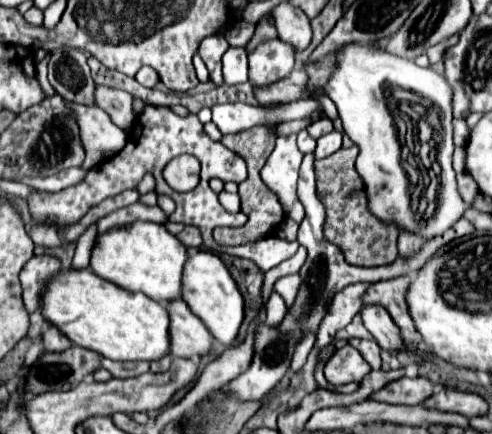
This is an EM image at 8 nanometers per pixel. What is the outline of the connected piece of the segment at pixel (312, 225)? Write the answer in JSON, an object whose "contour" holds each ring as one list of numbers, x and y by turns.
{"contour":[[306,154,300,166,300,178,298,178,298,198,306,208,306,216,300,224,298,230,298,244,302,244,308,250,308,258,304,268,300,270,300,278,302,278,302,286,296,298,296,304,286,312,282,324,278,328,270,328,266,326,266,322,260,322,260,326,256,328,256,348,254,348,254,360,252,366,248,368,248,372,244,372,242,376,238,376,236,380,232,380,230,384,224,386,224,392,234,392,236,396,240,396,242,400,260,400,266,394,270,394,278,382,284,378,284,374,288,372,290,366,290,358,296,346,296,340,300,340,300,332,312,330,316,332,320,320,324,318,324,312,328,312,328,304,332,302,332,296,336,292,340,292,344,286,352,284,352,282,380,282,380,280,392,280,398,276,408,274,410,278,416,276,416,272,432,258,436,256,446,244,450,244,452,240,458,240,462,236,474,234,476,228,462,218,454,228,450,228,448,232,444,232,442,236,436,236,434,240,428,240,422,248,422,252,418,252,416,256,402,260,398,258,396,264,384,266,384,268,356,268,352,264,348,264,340,252,340,248,336,248,334,244,328,244,328,240,324,240,324,206,320,204,318,196,316,196,316,180,314,180,314,154]]}

